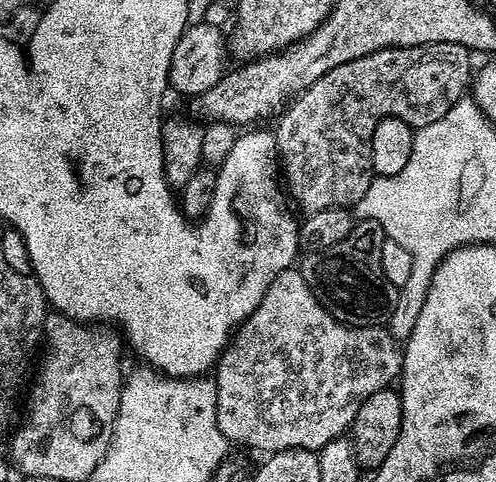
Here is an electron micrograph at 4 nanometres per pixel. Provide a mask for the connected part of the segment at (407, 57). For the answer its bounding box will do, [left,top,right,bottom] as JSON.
[274,43,474,213]

